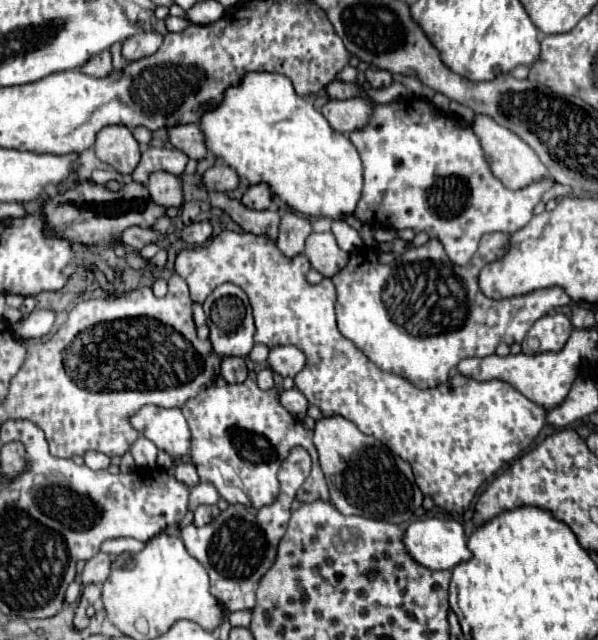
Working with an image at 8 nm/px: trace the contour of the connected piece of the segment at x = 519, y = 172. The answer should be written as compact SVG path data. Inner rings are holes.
M475 115L471 129L475 129L475 135L479 137L483 145L483 155L487 157L487 165L491 173L509 189L523 189L531 185L533 181L539 181L547 175L547 167L541 163L541 159L535 155L535 151L515 133L509 129L503 129L499 123L491 121L487 115Z

